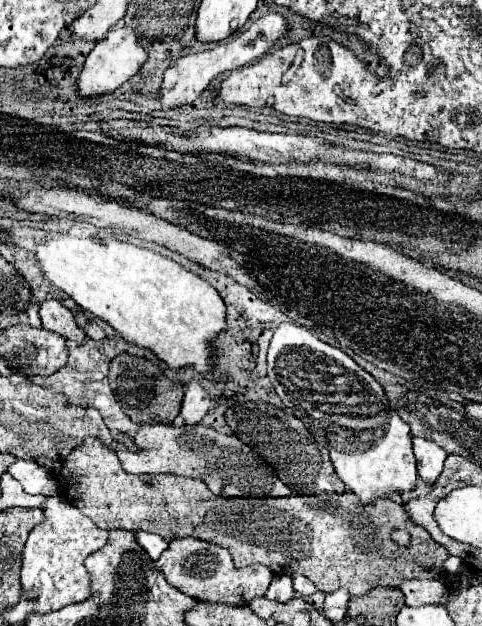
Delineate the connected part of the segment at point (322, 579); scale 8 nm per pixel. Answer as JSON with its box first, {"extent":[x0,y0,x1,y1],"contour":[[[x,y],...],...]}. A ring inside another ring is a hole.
{"extent":[53,438,453,596],"contour":[[[91,438],[91,444],[79,448],[79,456],[69,456],[61,460],[61,468],[53,472],[53,476],[59,482],[61,498],[71,502],[75,508],[79,508],[87,518],[95,520],[95,524],[103,530],[145,530],[159,534],[167,542],[173,542],[177,538],[197,538],[205,540],[217,546],[223,546],[231,552],[233,562],[237,568],[245,568],[251,564],[263,564],[273,574],[285,574],[295,576],[301,574],[309,578],[321,592],[329,594],[337,588],[345,588],[351,596],[363,596],[371,592],[377,586],[383,588],[399,588],[405,580],[439,580],[447,586],[449,592],[453,588],[449,586],[451,574],[443,568],[443,562],[449,558],[449,552],[439,546],[427,530],[423,530],[419,524],[415,524],[405,508],[397,504],[395,500],[379,500],[379,504],[371,504],[363,508],[351,496],[349,492],[339,494],[333,498],[333,506],[327,506],[325,502],[313,502],[303,496],[289,496],[289,498],[269,498],[265,504],[249,504],[243,498],[219,498],[209,492],[209,488],[203,484],[203,480],[195,478],[179,478],[171,474],[163,476],[133,476],[127,474],[117,454],[111,452],[107,446],[103,446],[99,440]],[[403,528],[411,534],[411,546],[401,548],[391,540],[391,532]]]}

